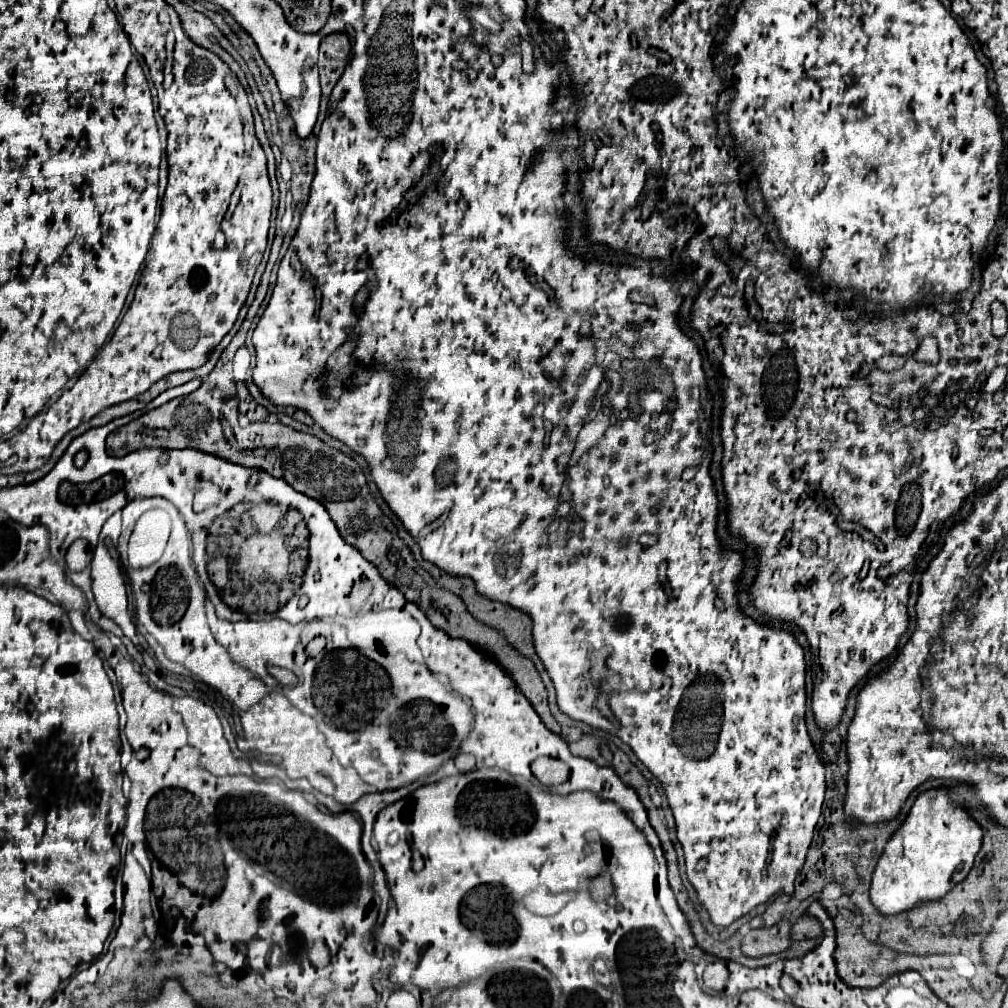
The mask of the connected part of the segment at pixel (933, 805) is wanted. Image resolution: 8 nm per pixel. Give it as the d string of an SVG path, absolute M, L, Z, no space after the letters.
M938 787L918 793L894 841L886 843L878 859L870 887L874 907L884 915L896 915L920 901L944 897L956 883L966 879L982 847L982 837L982 825L970 817L964 805L952 801L950 789Z

